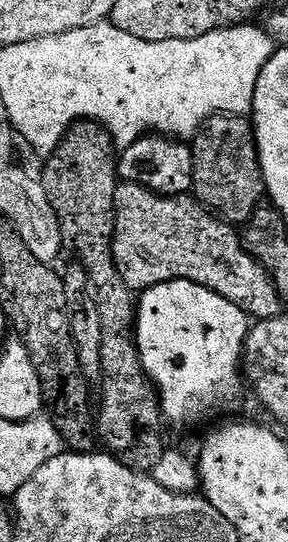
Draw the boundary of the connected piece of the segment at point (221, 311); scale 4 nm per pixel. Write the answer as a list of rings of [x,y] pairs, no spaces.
[[[168,281],[162,285],[157,285],[154,289],[146,289],[140,294],[137,301],[137,351],[141,356],[141,363],[145,368],[145,374],[153,382],[158,394],[161,412],[166,422],[174,421],[175,424],[189,425],[192,421],[200,419],[204,413],[209,413],[213,408],[221,409],[224,405],[229,405],[241,393],[241,377],[237,374],[237,360],[247,345],[250,326],[247,324],[247,318],[244,311],[235,307],[235,303],[227,303],[227,299],[215,297],[207,287],[199,287],[190,281]]]

